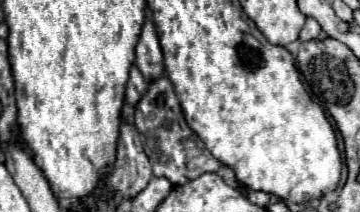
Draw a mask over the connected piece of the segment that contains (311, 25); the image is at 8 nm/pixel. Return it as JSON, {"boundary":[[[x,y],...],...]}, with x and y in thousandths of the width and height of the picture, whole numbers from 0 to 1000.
{"boundary":[[[856,80],[856,90],[850,90],[850,118],[844,118],[839,156],[833,156],[833,193],[867,193],[867,184],[883,184],[889,156],[894,156],[894,137],[889,137],[883,99],[867,90],[867,80]]]}

